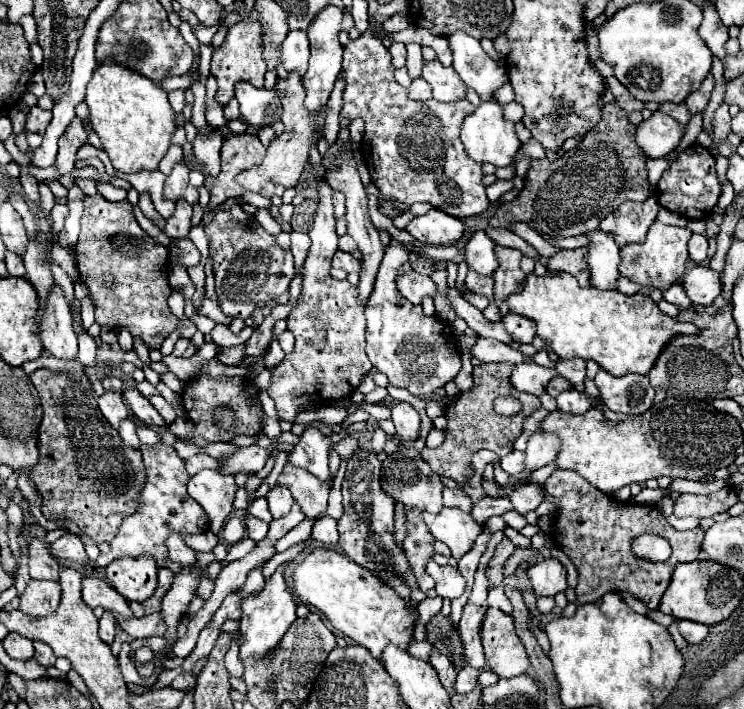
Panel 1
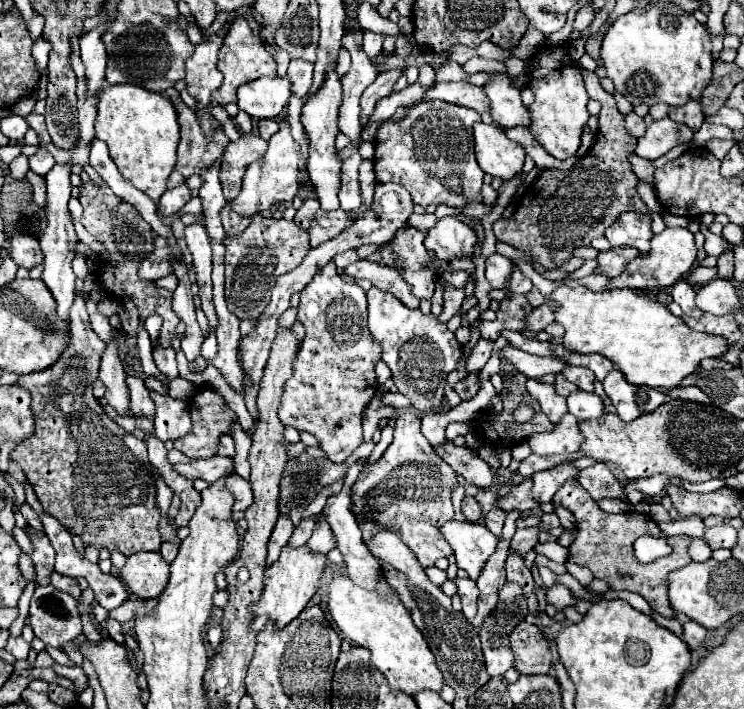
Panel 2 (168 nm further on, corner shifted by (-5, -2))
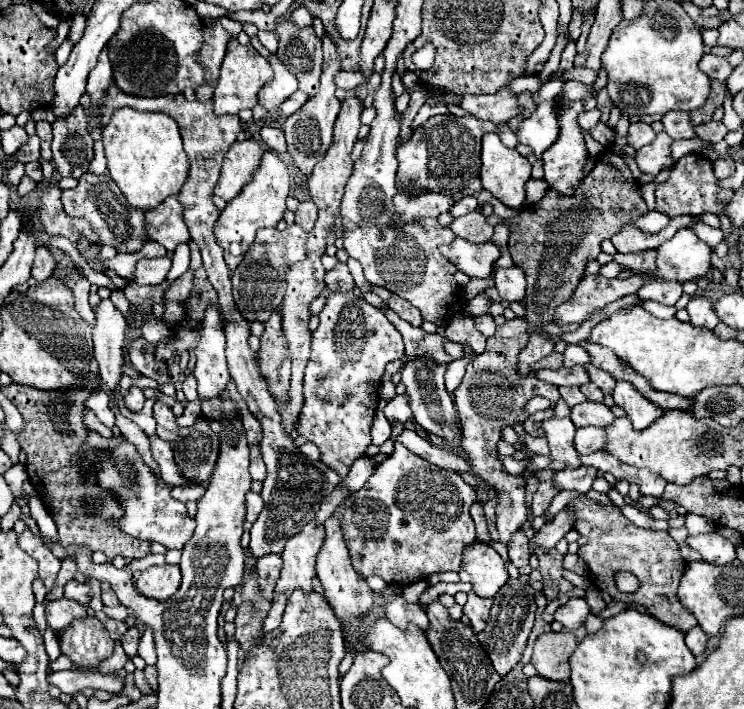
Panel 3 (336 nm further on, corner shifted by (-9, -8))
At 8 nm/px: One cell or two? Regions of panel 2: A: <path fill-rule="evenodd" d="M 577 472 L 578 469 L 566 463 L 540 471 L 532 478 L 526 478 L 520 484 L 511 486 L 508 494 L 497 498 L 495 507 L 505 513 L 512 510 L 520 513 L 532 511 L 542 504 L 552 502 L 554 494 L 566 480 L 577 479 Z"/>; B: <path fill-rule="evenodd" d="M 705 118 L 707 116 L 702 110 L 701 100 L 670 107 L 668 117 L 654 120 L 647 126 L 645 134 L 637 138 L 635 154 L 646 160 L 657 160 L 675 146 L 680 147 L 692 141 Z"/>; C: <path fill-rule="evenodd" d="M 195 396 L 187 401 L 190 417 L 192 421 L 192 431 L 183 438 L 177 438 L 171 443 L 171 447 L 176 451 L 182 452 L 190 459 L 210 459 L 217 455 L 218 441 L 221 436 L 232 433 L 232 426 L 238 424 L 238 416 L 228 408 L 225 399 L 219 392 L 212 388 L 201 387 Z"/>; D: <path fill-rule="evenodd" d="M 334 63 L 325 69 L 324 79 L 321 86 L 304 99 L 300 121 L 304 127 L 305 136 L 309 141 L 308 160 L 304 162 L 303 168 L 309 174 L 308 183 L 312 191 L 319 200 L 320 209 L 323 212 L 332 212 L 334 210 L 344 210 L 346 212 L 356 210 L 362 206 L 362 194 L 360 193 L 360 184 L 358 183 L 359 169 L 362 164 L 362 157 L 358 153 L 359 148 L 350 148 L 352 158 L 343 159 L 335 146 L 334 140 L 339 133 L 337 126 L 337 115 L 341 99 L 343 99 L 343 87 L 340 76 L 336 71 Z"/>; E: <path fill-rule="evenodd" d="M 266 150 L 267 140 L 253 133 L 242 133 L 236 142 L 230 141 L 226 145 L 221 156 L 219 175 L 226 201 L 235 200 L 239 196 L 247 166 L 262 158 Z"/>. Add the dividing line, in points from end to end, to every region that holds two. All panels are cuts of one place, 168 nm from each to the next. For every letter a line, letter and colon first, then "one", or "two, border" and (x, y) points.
A: two, border (531, 478), (530, 494), (539, 505)
B: two, border (668, 117), (687, 125), (694, 133)
C: one
D: two, border (342, 158), (338, 191), (340, 208)
E: one

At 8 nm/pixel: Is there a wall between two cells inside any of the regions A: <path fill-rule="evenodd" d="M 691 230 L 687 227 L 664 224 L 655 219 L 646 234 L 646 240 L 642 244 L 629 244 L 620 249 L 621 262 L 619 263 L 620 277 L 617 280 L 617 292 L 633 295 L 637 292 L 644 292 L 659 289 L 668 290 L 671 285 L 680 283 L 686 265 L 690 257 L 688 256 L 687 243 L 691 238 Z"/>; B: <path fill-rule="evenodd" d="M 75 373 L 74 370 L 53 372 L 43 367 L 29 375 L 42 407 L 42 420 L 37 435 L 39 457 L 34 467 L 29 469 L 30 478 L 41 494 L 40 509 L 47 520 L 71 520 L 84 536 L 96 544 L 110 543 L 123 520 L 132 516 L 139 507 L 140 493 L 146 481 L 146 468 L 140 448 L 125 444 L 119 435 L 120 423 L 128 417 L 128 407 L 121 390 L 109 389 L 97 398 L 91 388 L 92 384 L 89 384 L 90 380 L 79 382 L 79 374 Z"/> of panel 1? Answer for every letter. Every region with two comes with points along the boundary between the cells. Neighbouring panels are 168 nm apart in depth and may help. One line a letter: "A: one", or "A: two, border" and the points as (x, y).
A: two, border (620, 277), (627, 277), (644, 288)
B: two, border (97, 398), (97, 406), (100, 413), (112, 427), (117, 429)

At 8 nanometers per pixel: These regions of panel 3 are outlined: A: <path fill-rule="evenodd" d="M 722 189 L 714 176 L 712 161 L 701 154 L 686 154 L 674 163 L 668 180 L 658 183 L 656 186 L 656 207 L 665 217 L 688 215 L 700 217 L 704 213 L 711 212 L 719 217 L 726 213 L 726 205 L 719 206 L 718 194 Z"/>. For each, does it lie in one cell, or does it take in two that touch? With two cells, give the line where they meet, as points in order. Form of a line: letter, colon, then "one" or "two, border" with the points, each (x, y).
A: one

